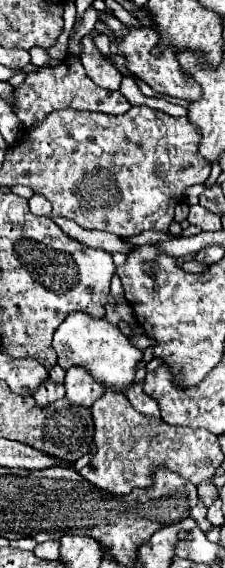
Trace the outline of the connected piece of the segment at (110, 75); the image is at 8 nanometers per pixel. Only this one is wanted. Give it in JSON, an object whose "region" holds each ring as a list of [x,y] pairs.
{"region":[[[88,35],[82,39],[82,57],[80,57],[86,75],[104,89],[116,91],[120,87],[122,75],[116,71],[116,67],[112,65],[112,59],[102,55],[96,45],[94,45],[94,35]]]}

